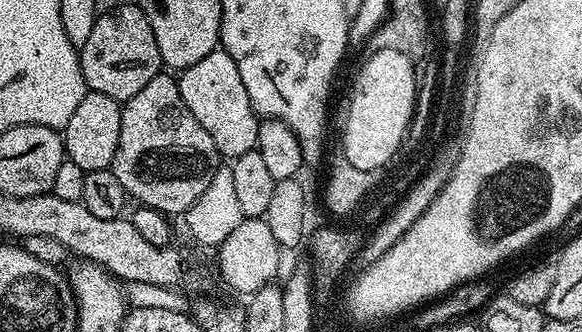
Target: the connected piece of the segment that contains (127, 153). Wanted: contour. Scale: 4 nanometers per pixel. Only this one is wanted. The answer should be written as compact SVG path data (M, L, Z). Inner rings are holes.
M159 73L136 93L136 97L125 100L121 104L120 141L116 145L116 157L112 170L116 181L124 185L127 196L141 206L151 207L167 217L181 216L197 203L201 194L209 187L220 166L220 156L216 145L212 145L212 137L200 126L200 121L192 117L188 105L184 105L184 97L180 97L178 80L173 74Z

